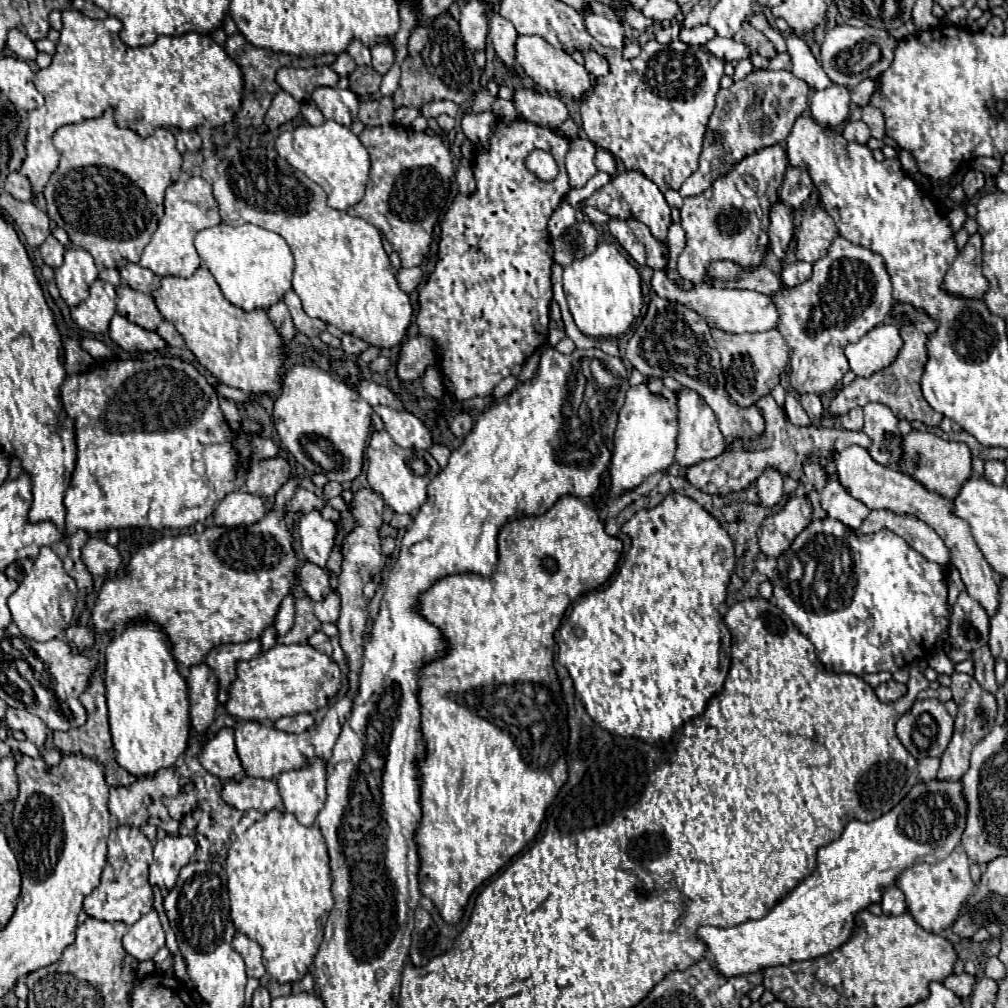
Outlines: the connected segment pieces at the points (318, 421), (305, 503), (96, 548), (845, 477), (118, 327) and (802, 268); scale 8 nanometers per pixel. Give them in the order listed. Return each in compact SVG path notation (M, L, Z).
M295 364L291 370L287 370L283 380L283 390L275 400L273 422L283 448L307 472L325 474L329 480L343 484L361 476L363 452L371 434L371 414L373 414L373 408L365 400L359 402L359 392L355 388L349 388L341 378L333 378L331 372L325 372L319 366Z
M297 488L295 496L289 502L289 510L291 512L311 512L311 510L321 510L325 504L321 498L317 498L313 492L305 490L305 488Z
M91 538L81 550L81 560L93 576L117 574L121 568L121 556L117 548L109 546L103 538Z
M849 446L843 452L835 454L827 466L827 474L839 474L839 482L857 498L861 500L867 508L871 510L893 510L899 514L913 514L919 520L927 522L945 542L945 546L951 552L951 562L955 564L955 568L961 572L961 578L967 586L967 592L971 598L975 598L989 616L993 616L997 612L997 598L999 598L999 584L995 580L993 568L987 564L987 560L983 558L981 550L977 548L971 528L965 520L961 520L959 516L953 516L953 500L945 500L943 496L937 496L935 492L929 492L923 484L917 484L917 480L913 480L911 476L905 476L899 470L891 470L885 468L881 464L877 464L869 452L861 446Z
M115 314L111 320L111 338L127 352L131 354L141 354L141 352L151 352L151 350L161 350L165 348L165 340L157 332L149 332L121 314Z
M793 262L793 264L787 264L783 266L783 272L781 272L781 278L787 286L797 286L797 284L803 284L805 280L809 280L811 276L811 264L807 262Z

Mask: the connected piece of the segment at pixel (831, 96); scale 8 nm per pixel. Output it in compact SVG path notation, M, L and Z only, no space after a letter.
M829 86L825 90L815 90L811 96L811 114L823 126L839 126L849 116L849 88Z

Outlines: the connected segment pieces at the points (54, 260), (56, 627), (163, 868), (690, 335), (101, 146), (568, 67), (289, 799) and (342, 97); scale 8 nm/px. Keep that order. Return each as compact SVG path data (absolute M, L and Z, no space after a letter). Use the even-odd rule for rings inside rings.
M47 236L47 240L41 244L41 256L45 264L51 268L59 268L63 264L63 254L65 254L65 246L53 236Z
M41 548L35 566L31 574L19 584L19 588L9 596L7 606L11 610L13 624L21 630L21 634L29 640L37 642L47 642L53 638L63 638L65 628L73 620L75 612L75 602L77 602L77 586L71 576L63 570L63 562L59 556L49 548Z
M178 835L177 838L165 836L163 840L159 840L153 850L155 862L149 868L149 872L151 872L149 882L157 884L161 890L163 888L171 890L173 884L177 882L179 870L185 864L189 864L195 851L196 843L191 836Z
M653 296L647 314L643 316L641 324L637 326L633 338L627 344L625 356L647 378L671 376L679 380L683 386L695 390L715 412L719 428L727 442L733 442L737 438L753 438L755 434L761 434L765 428L761 412L757 406L737 406L737 402L725 392L725 376L721 370L719 352L709 334L709 326L705 326L705 320L701 320L697 312L673 300Z
M107 110L101 118L85 120L79 124L67 124L59 128L53 136L55 148L61 154L59 168L49 178L49 184L43 190L47 200L47 214L57 222L67 234L73 246L87 250L99 270L103 268L121 268L127 262L139 262L143 248L149 244L157 222L163 216L163 198L167 186L171 186L179 174L183 158L175 148L175 136L167 128L157 128L155 134L141 138L127 128L117 128L113 112ZM89 166L105 166L109 170L75 170Z
M519 36L517 38L517 62L521 64L525 74L535 80L537 86L545 88L551 94L581 100L585 92L591 88L589 72L581 64L577 64L565 50L553 48L549 42L545 42L539 36Z
M313 758L313 760L309 760L307 768L283 772L277 780L277 788L279 788L279 794L283 798L285 810L291 812L303 826L313 826L315 818L317 818L317 812L325 804L325 778L327 778L325 762L321 762L319 758Z
M318 87L313 92L313 102L325 118L337 120L339 124L351 126L355 117L350 108L359 108L359 98L349 89L338 87Z

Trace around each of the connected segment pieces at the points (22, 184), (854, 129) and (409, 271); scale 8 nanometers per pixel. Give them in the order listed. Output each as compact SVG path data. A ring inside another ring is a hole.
M11 172L7 176L7 180L5 180L5 192L9 192L13 198L17 198L21 202L33 200L29 178L25 174L21 174L21 172Z
M863 120L857 122L847 122L843 128L843 136L849 142L859 142L859 144L867 144L867 140L871 138L871 130Z
M415 266L415 268L401 268L397 280L399 280L399 286L407 294L411 294L419 286L419 282L423 280L423 270L419 266Z

